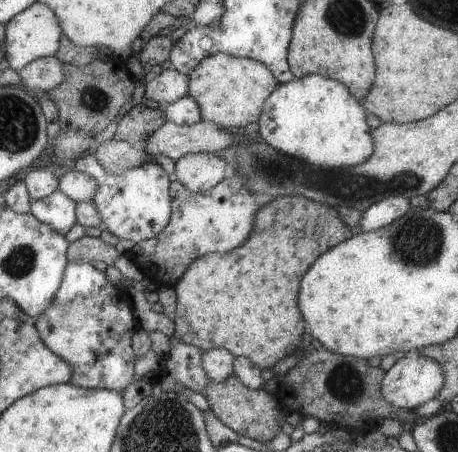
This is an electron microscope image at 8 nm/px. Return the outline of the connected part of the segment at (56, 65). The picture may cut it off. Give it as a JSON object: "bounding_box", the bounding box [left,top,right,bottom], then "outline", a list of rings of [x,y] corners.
{"bounding_box":[18,55,65,92],"outline":[[[55,55],[35,59],[18,73],[24,87],[34,92],[50,92],[65,81],[64,63]]]}

